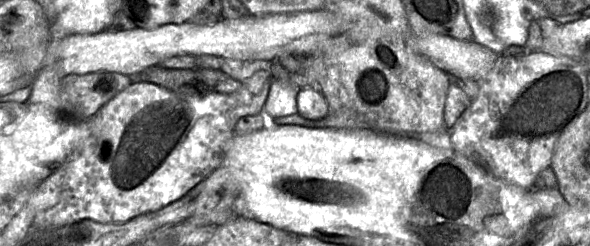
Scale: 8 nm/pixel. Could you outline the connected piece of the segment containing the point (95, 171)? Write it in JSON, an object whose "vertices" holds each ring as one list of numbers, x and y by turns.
{"vertices":[[270,66,259,69,241,82,243,83,242,87,232,93,207,91,200,95,181,95,156,84,139,81,134,78,134,81,126,89,108,101,89,119,87,124,89,128,88,136,74,149,68,160,30,190,28,203,33,209,34,221,32,225,36,225,37,228,47,228,84,219,90,219,99,223,119,224,127,222,138,215,156,211,182,198,189,190,202,180,205,180,213,170,222,164,226,149,234,136,234,127,237,121,243,116,256,115,262,112,269,90]]}

